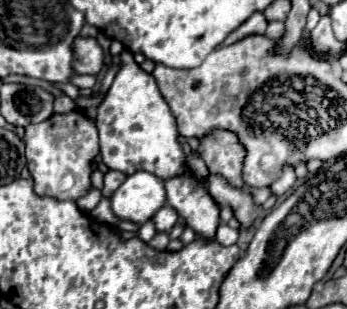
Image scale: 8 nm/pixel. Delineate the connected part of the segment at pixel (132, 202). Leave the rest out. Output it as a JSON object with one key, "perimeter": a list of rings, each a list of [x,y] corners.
{"perimeter":[[[135,172],[111,196],[113,212],[129,222],[143,224],[165,206],[165,184],[149,172]]]}

